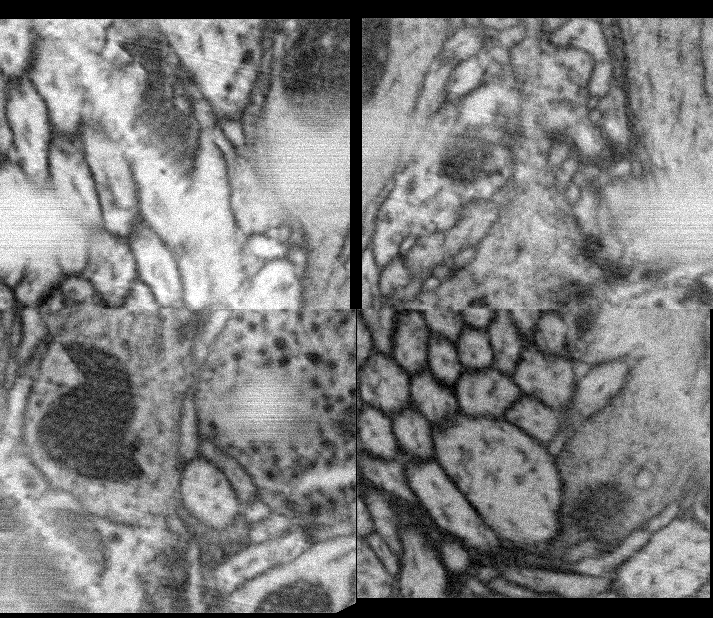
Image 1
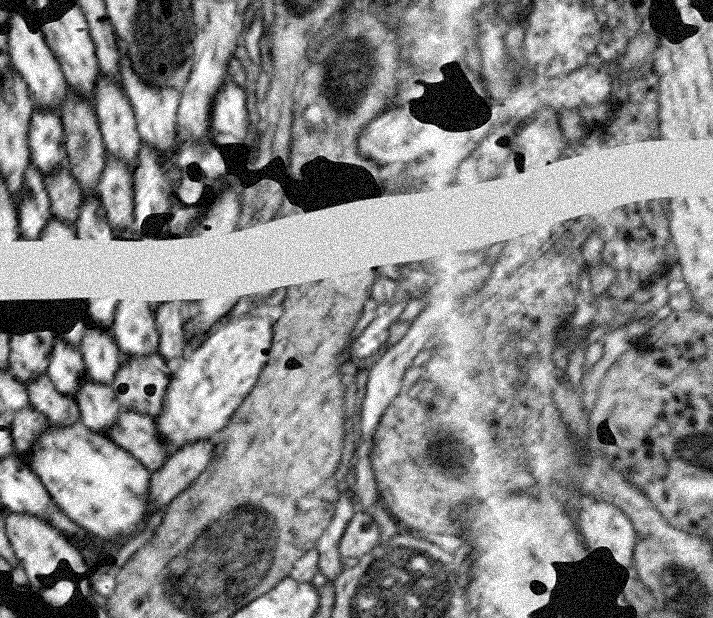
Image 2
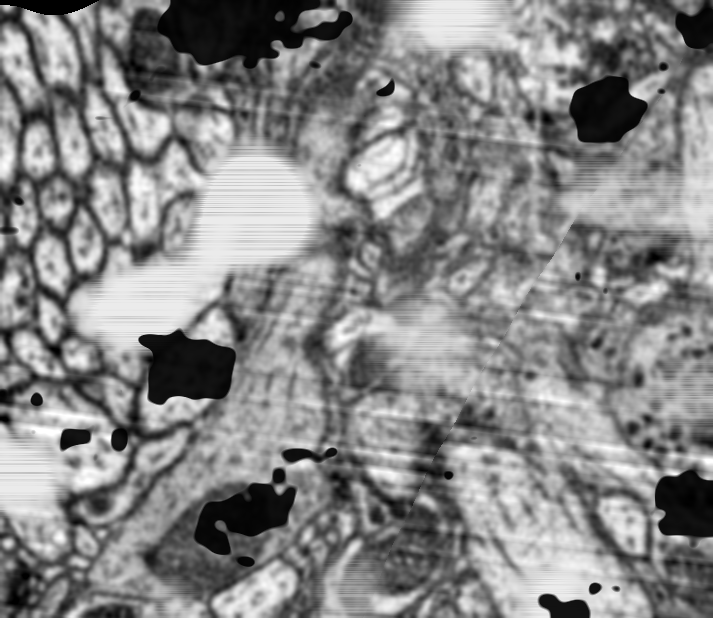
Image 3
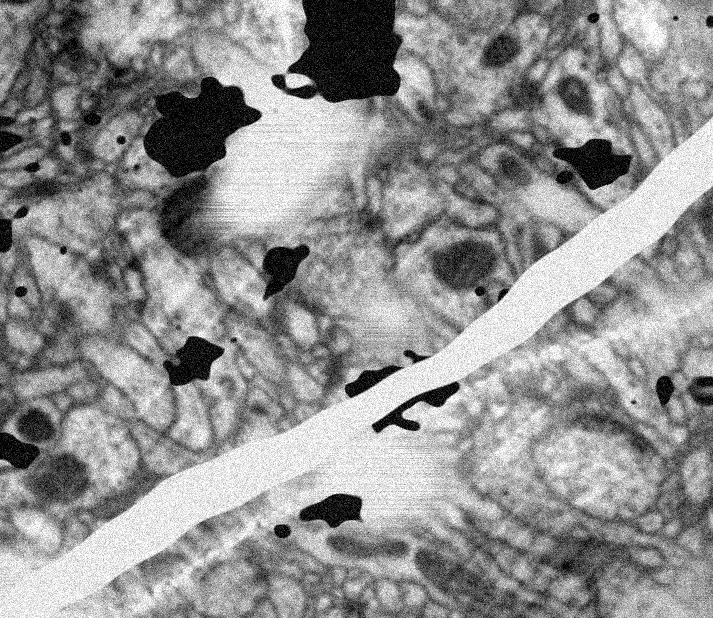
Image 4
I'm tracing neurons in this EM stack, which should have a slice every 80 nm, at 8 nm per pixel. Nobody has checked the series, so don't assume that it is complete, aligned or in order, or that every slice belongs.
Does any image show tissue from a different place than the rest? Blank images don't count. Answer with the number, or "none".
4

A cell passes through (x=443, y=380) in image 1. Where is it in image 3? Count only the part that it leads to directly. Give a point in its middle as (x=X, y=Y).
(x=50, y=321)

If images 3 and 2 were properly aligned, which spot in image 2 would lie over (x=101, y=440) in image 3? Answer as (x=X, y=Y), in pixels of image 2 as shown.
(x=115, y=471)

